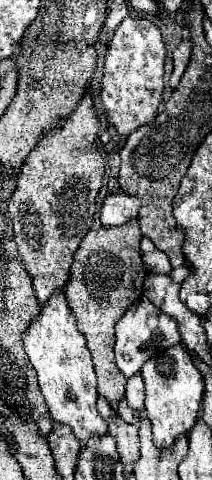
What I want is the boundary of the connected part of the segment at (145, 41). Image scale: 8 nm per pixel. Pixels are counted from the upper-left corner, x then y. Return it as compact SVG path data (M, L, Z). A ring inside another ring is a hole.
M126 18L118 30L112 36L112 44L106 52L106 64L104 64L104 78L102 78L102 104L108 114L108 124L118 130L118 134L128 136L138 126L148 124L156 118L158 104L162 102L162 90L164 90L164 60L166 60L166 48L162 42L160 30L148 20L148 18Z

